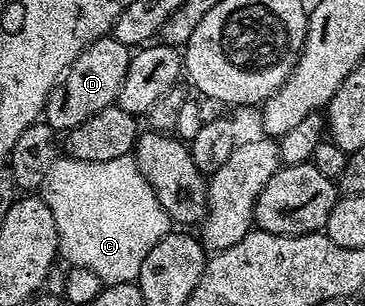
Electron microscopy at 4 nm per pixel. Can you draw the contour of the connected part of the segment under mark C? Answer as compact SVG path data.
M133 154L102 162L58 156L47 168L39 194L55 216L60 257L69 266L91 268L105 286L136 282L147 252L171 233L169 213L139 172Z

